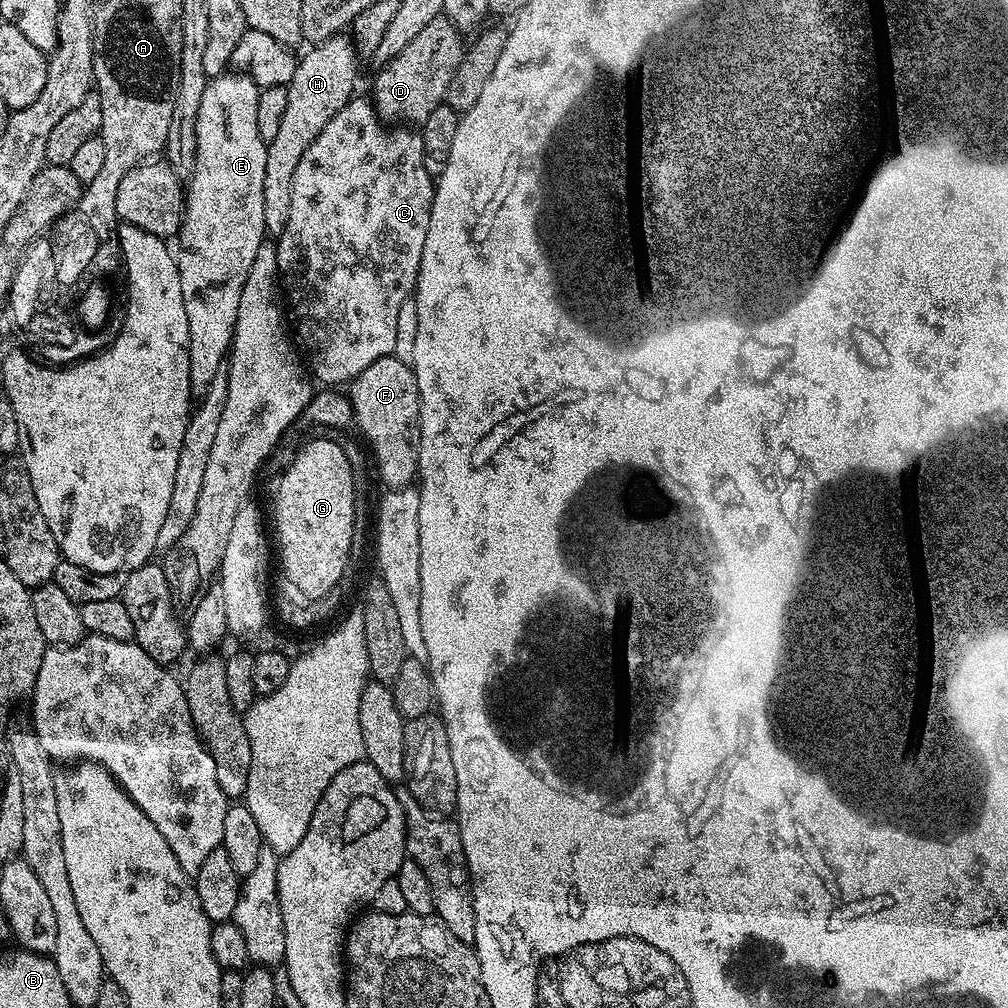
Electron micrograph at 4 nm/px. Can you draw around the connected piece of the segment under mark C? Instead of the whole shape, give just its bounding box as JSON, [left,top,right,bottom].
[275,98,434,386]

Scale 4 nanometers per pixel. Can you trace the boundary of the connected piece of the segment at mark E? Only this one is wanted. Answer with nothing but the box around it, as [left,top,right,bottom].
[178,70,266,394]

